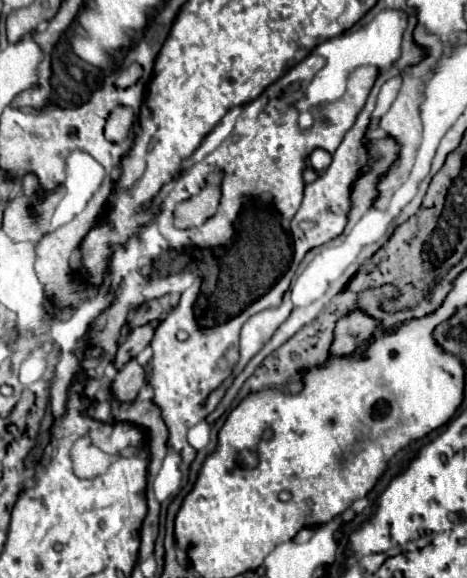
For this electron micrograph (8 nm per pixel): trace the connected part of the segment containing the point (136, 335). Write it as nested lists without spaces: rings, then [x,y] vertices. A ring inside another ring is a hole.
[[[155,319],[155,321],[149,321],[147,325],[135,327],[129,333],[129,337],[121,343],[121,347],[117,351],[117,357],[115,357],[115,367],[117,369],[132,358],[136,359],[140,365],[147,366],[149,364],[153,355],[150,343],[159,323],[161,323],[161,319]]]

